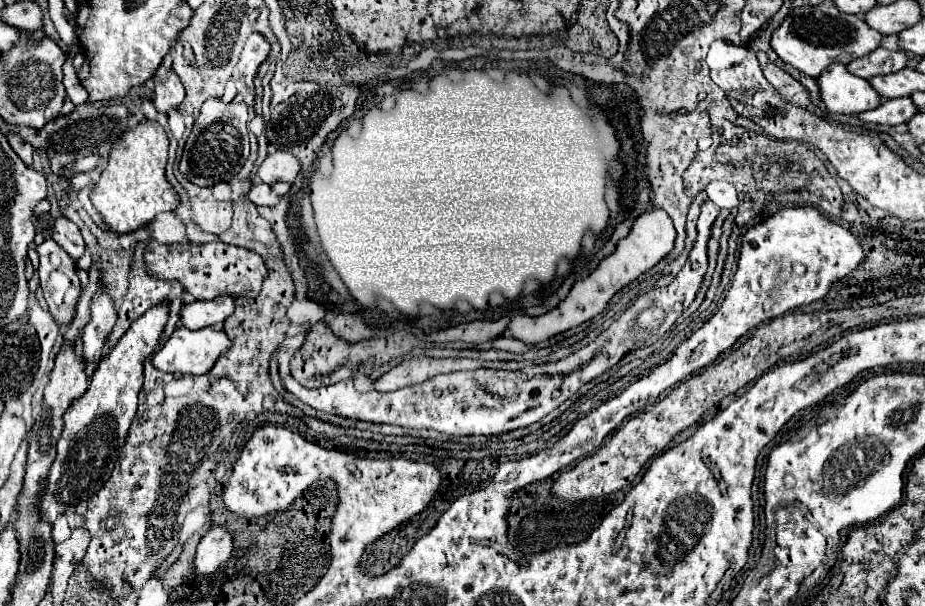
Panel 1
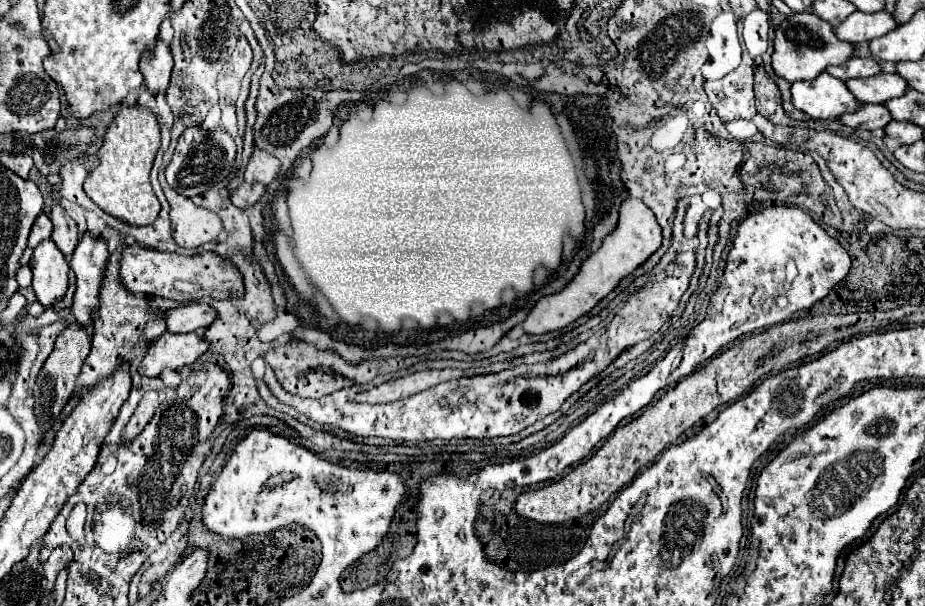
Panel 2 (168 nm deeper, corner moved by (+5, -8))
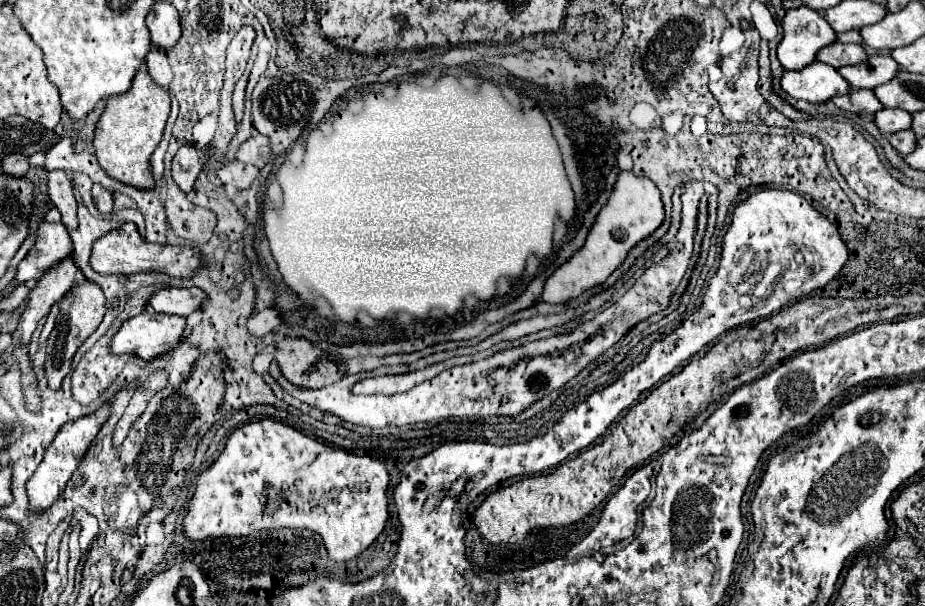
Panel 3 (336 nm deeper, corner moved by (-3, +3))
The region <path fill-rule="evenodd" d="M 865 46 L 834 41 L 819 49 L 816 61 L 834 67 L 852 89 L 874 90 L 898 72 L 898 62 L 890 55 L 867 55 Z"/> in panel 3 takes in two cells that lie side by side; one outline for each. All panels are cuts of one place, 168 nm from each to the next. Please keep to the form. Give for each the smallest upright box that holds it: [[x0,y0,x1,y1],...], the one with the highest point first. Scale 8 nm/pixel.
[[816,40,869,70],[837,55,898,90]]

